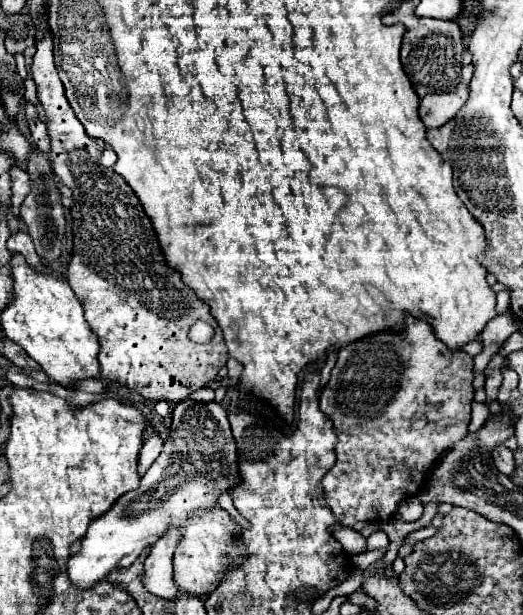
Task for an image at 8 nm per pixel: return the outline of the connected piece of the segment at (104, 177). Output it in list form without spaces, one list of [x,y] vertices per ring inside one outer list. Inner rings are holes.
[[[44,37],[36,45],[36,55],[30,71],[38,85],[38,99],[48,117],[48,133],[52,139],[52,151],[50,151],[52,169],[58,175],[58,179],[72,189],[70,213],[72,213],[72,231],[74,231],[74,251],[68,263],[66,279],[84,307],[88,325],[98,335],[100,341],[98,359],[102,367],[102,377],[122,387],[128,387],[130,391],[152,401],[160,401],[160,399],[182,401],[196,389],[202,389],[208,383],[212,383],[218,377],[218,371],[226,365],[228,353],[226,353],[222,329],[210,315],[208,305],[198,301],[198,297],[194,297],[194,293],[186,289],[180,275],[166,267],[156,233],[142,205],[138,203],[134,191],[118,173],[114,173],[112,169],[104,169],[100,165],[98,157],[102,157],[106,143],[88,137],[82,123],[76,119],[54,65],[52,37]],[[196,321],[206,321],[214,327],[214,337],[210,343],[194,345],[188,339],[188,331]]]

